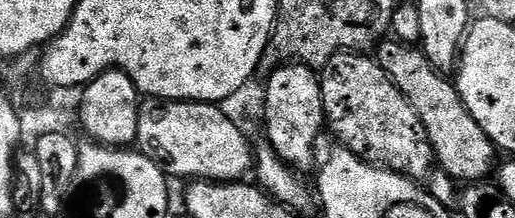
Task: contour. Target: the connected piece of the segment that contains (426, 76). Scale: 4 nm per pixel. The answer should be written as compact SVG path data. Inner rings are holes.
M383 41L378 44L377 62L381 69L401 89L401 93L413 105L413 113L421 117L421 125L425 125L425 133L435 151L436 164L447 175L462 181L479 181L496 170L495 155L497 148L490 137L473 121L469 109L459 97L458 86L447 80L448 76L439 71L425 57L425 53L418 46L398 41Z

